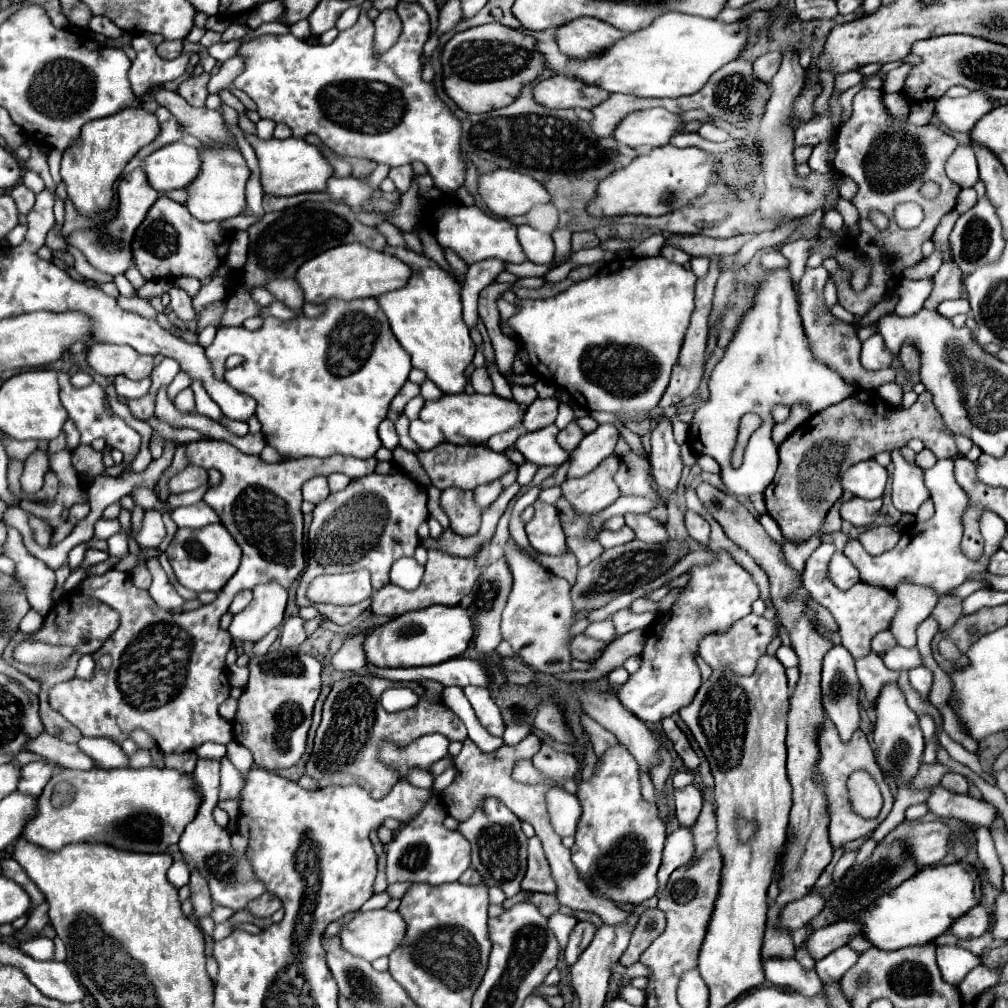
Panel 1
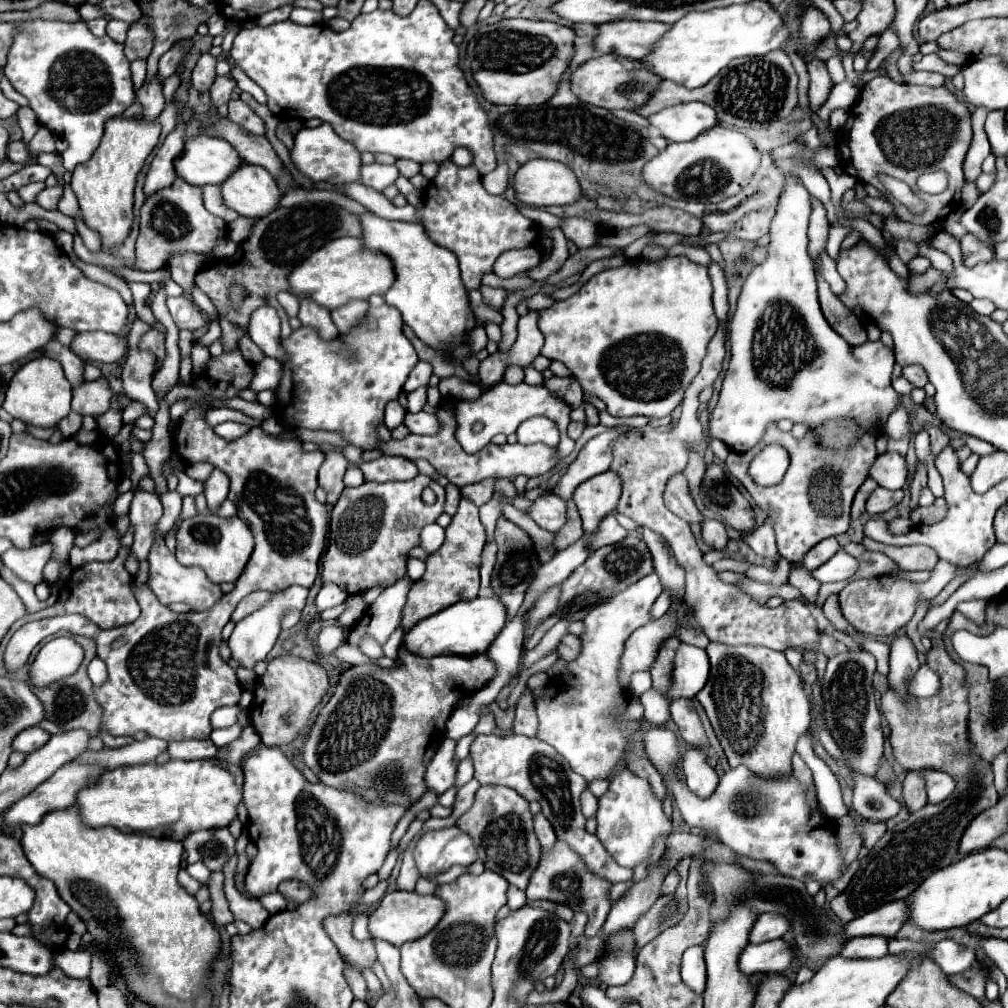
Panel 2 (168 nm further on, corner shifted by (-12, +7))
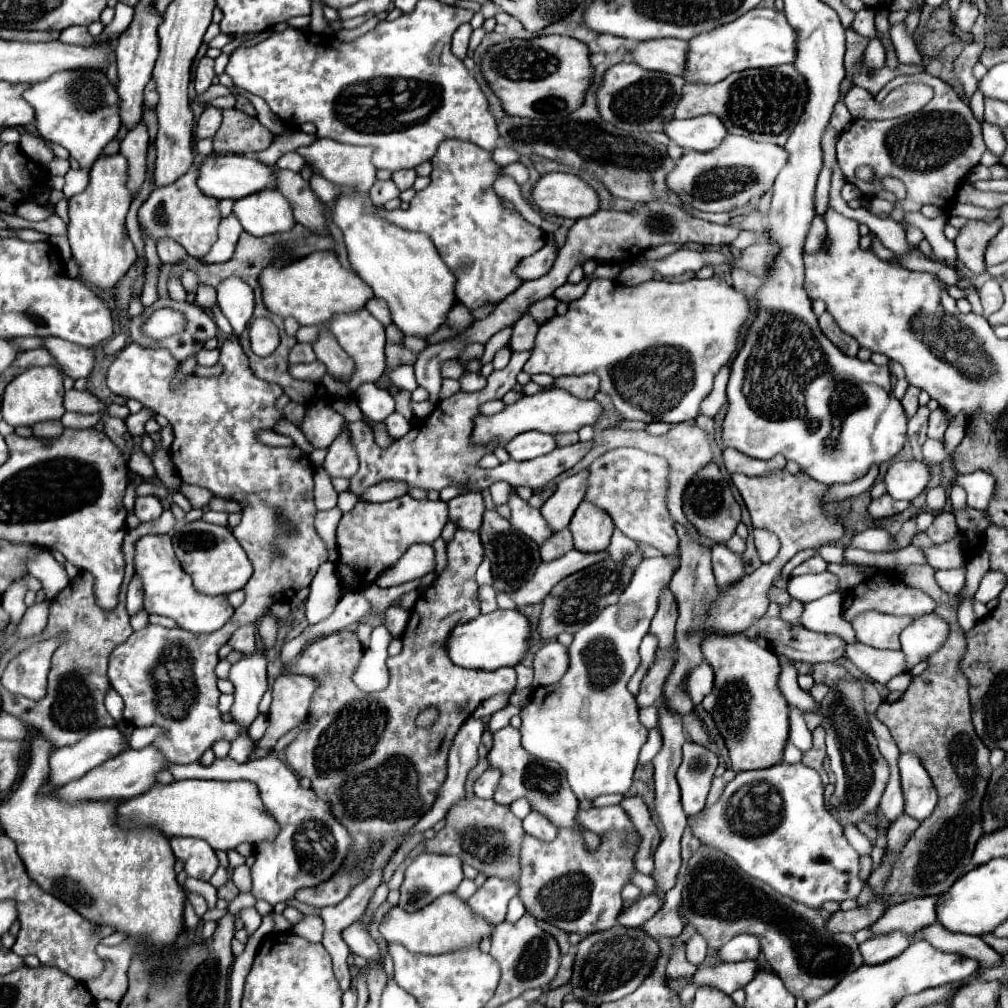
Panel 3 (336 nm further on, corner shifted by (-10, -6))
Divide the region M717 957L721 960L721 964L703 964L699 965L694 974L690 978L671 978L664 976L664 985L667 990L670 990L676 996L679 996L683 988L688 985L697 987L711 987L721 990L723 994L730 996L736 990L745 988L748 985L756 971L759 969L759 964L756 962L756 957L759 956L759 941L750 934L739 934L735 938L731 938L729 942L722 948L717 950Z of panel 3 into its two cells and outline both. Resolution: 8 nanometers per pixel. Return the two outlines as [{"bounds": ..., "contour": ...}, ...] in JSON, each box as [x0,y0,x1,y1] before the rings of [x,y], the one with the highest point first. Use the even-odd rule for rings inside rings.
[{"bounds":[717,934,759,962],"contour":[[[739,934],[731,938],[722,948],[717,950],[717,957],[724,962],[740,962],[741,960],[755,960],[759,956],[759,941],[750,934]]]},{"bounds":[664,960,759,996],"contour":[[[741,960],[740,962],[724,962],[718,964],[699,965],[690,978],[671,978],[664,976],[664,985],[676,996],[688,985],[697,987],[711,987],[721,990],[730,996],[736,990],[748,985],[759,964],[755,960]]]}]

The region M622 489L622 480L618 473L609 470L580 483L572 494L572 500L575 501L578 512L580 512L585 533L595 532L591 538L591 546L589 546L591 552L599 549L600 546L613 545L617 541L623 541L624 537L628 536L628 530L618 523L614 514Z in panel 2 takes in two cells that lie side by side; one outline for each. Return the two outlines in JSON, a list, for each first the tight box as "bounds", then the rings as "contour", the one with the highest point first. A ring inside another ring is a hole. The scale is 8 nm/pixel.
[{"bounds":[572,470,622,533],"contour":[[[609,470],[580,483],[572,494],[585,533],[599,530],[601,520],[617,510],[622,493],[622,480],[618,473]]]},{"bounds":[589,514,628,552],"contour":[[[608,514],[606,518],[601,520],[599,530],[591,538],[589,549],[594,552],[600,546],[613,545],[617,541],[623,541],[626,536],[628,536],[628,530],[618,523],[615,514]]]}]

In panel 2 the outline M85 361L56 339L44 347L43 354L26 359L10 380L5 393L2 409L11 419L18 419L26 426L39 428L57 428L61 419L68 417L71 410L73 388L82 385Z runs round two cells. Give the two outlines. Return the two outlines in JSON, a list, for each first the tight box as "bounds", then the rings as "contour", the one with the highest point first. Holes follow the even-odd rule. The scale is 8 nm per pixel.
[{"bounds":[43,339,87,388],"contour":[[[56,339],[44,347],[43,355],[56,359],[61,363],[71,387],[76,388],[87,380],[84,378],[85,361],[82,361],[69,347],[65,347]]]},{"bounds":[2,354,73,428],"contour":[[[43,354],[26,359],[10,380],[2,409],[11,419],[18,419],[26,426],[57,428],[61,419],[68,417],[71,410],[73,387],[66,379],[64,368],[56,359]]]}]

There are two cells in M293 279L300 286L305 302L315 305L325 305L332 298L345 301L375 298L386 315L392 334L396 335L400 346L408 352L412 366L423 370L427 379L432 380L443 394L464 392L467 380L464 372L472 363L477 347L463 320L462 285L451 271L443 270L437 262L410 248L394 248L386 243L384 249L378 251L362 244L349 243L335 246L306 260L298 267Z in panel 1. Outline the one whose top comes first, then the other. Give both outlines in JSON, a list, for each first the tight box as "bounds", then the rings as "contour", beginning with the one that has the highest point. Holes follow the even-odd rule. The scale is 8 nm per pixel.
[{"bounds":[293,243,410,305],"contour":[[[349,243],[335,246],[311,260],[306,260],[298,267],[293,279],[300,286],[305,302],[325,305],[325,302],[332,298],[345,301],[376,298],[399,290],[406,285],[410,276],[409,266],[396,256],[367,248],[362,244]]]},{"bounds":[375,243,477,394],"contour":[[[386,243],[381,252],[396,256],[398,260],[407,264],[411,271],[411,276],[405,286],[375,298],[386,315],[392,334],[396,335],[400,346],[408,352],[412,366],[423,370],[428,376],[427,379],[432,380],[432,383],[436,384],[443,394],[461,394],[465,390],[467,380],[464,372],[472,363],[477,347],[470,338],[470,329],[466,327],[463,320],[462,285],[459,279],[454,277],[451,271],[443,270],[434,260],[410,248],[394,248]]]}]

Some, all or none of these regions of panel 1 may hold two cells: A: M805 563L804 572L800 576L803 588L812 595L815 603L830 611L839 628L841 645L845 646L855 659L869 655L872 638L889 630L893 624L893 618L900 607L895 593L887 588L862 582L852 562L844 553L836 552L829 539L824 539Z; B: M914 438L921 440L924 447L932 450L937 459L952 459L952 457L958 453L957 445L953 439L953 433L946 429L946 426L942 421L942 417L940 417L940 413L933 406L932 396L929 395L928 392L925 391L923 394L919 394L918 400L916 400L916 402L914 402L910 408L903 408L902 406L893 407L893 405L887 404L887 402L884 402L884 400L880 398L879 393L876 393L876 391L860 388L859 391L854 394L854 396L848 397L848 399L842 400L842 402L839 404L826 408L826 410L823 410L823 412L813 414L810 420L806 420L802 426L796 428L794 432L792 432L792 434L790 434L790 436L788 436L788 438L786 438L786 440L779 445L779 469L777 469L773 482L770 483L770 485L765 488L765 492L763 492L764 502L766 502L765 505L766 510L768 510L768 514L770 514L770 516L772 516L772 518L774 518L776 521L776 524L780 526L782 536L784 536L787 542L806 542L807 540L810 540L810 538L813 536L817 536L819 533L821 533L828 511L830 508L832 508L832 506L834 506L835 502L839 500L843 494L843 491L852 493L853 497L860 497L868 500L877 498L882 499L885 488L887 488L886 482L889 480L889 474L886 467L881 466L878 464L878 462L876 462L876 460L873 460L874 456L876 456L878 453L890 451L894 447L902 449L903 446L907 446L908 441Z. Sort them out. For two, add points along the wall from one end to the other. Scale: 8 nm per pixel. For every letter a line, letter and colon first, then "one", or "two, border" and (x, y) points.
A: two, border (835, 551), (827, 564), (827, 577), (839, 589), (851, 588), (860, 581)
B: two, border (872, 459), (865, 459), (854, 463), (840, 477), (840, 487), (843, 490)

